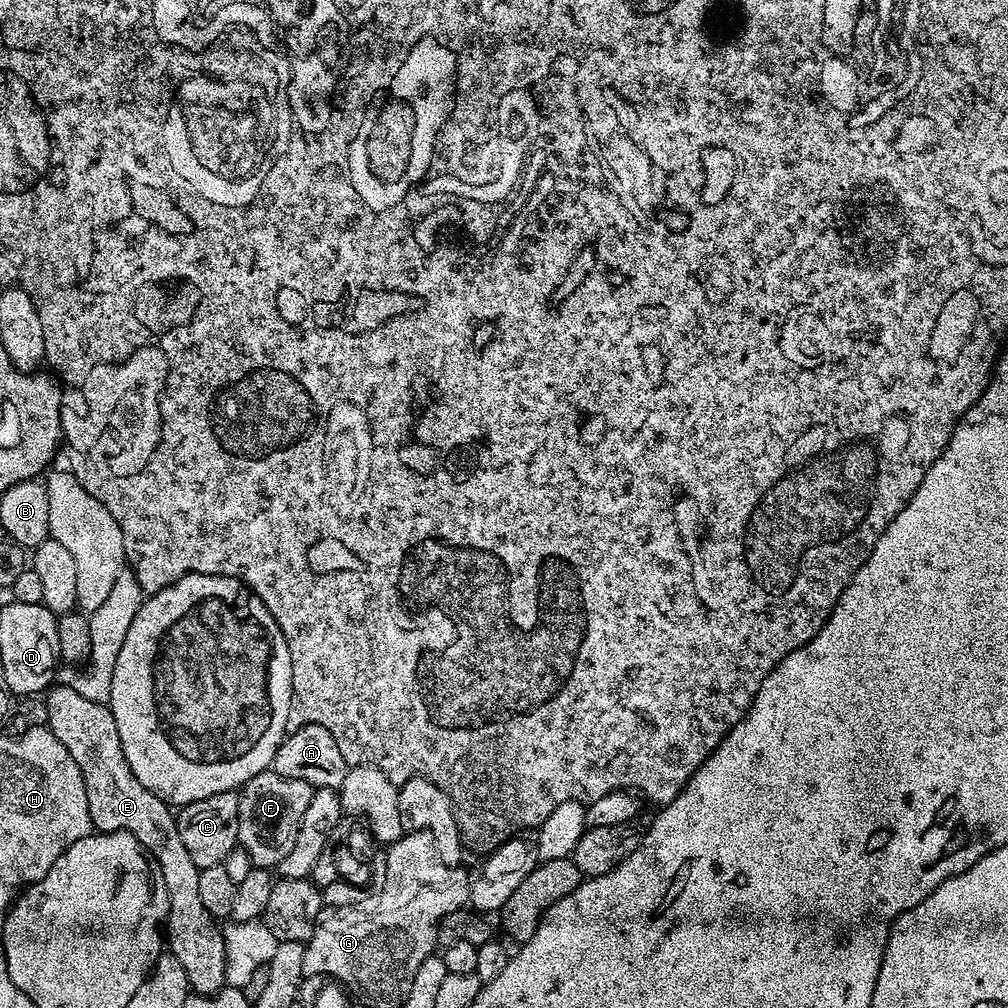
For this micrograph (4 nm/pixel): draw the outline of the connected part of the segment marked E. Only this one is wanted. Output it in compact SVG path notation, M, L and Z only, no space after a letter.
M57 683L46 692L48 701L48 723L46 727L70 750L70 758L78 762L78 770L82 770L82 782L86 782L86 802L90 802L90 818L96 832L129 832L140 845L150 853L162 881L162 892L166 897L166 948L178 962L182 962L182 970L186 970L189 989L201 996L213 996L220 988L225 987L226 974L224 933L221 925L202 906L202 898L198 898L198 878L200 869L194 866L186 845L178 834L176 817L173 809L165 800L154 795L130 770L130 762L126 762L126 754L122 750L122 738L118 734L118 722L114 722L114 714L108 704L99 704L90 698L82 698L78 690L69 684Z

